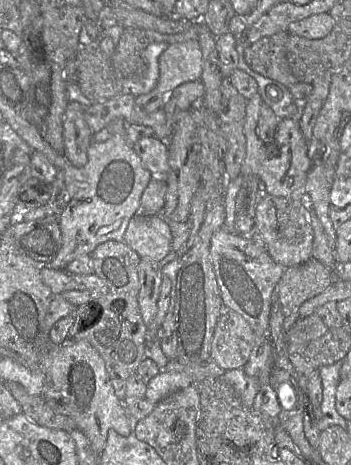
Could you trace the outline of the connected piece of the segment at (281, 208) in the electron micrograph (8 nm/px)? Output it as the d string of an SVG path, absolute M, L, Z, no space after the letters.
M266 194L257 206L258 233L263 238L270 256L286 268L301 265L312 258L314 231L310 210L307 201L292 200L270 194Z

